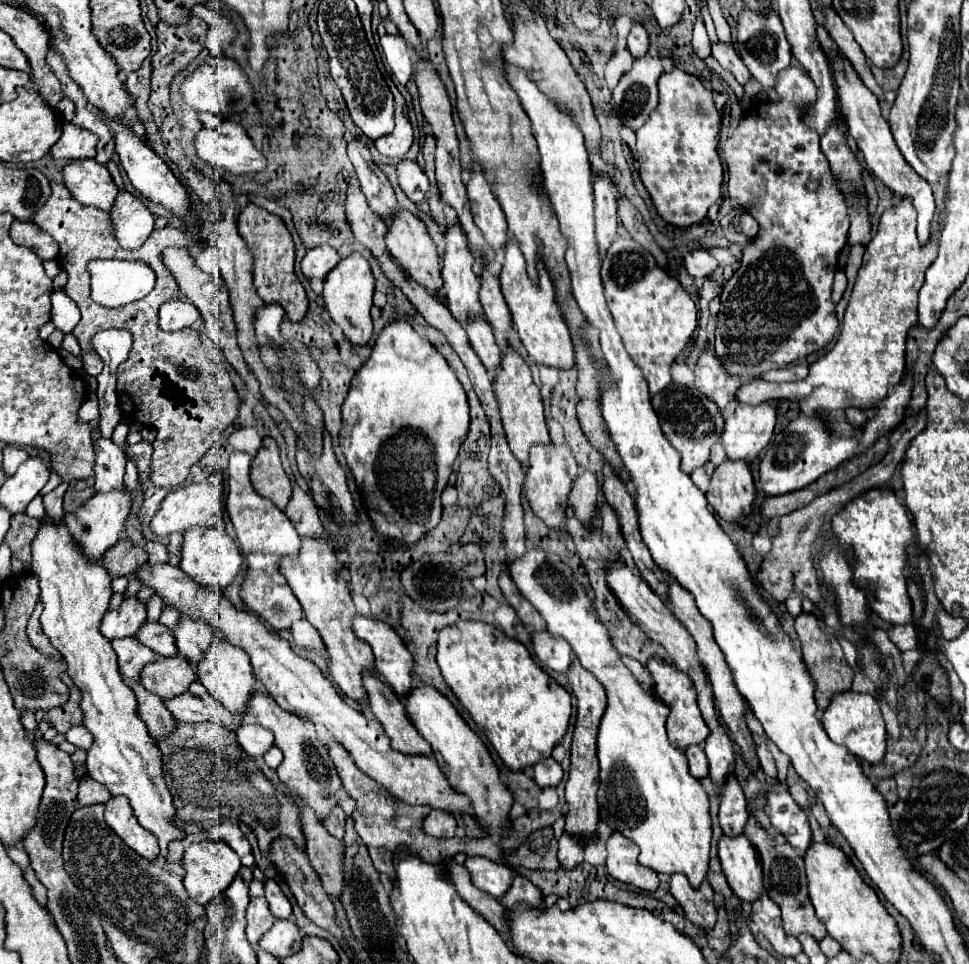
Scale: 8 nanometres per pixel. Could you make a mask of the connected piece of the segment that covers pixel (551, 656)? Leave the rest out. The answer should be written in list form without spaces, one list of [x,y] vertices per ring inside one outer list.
[[[544,631],[532,635],[532,645],[540,665],[556,673],[568,673],[574,661],[574,653],[566,641],[560,641],[558,637],[552,637],[548,631]]]

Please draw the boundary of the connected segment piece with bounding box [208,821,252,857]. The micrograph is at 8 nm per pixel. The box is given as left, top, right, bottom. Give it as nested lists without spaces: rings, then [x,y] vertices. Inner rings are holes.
[[[226,821],[212,825],[212,829],[208,831],[208,837],[212,841],[224,841],[224,843],[228,843],[240,857],[244,857],[244,855],[248,855],[252,851],[250,843],[248,843],[246,835],[240,831],[240,827],[232,825],[232,823],[226,823]]]

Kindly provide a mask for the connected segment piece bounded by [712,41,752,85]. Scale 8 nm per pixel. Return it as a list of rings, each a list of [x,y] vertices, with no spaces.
[[[712,41],[712,57],[724,67],[728,69],[736,81],[740,85],[746,85],[750,81],[750,71],[746,69],[746,65],[742,63],[742,59],[736,55],[734,45],[732,43],[724,43],[724,41]]]

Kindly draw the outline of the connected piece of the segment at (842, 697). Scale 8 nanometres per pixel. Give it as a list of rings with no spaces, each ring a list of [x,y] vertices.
[[[840,693],[832,699],[828,709],[822,715],[822,725],[828,737],[836,745],[844,745],[852,755],[856,755],[862,761],[868,761],[872,765],[880,763],[886,753],[886,729],[884,729],[884,719],[880,713],[878,699],[870,693]]]

